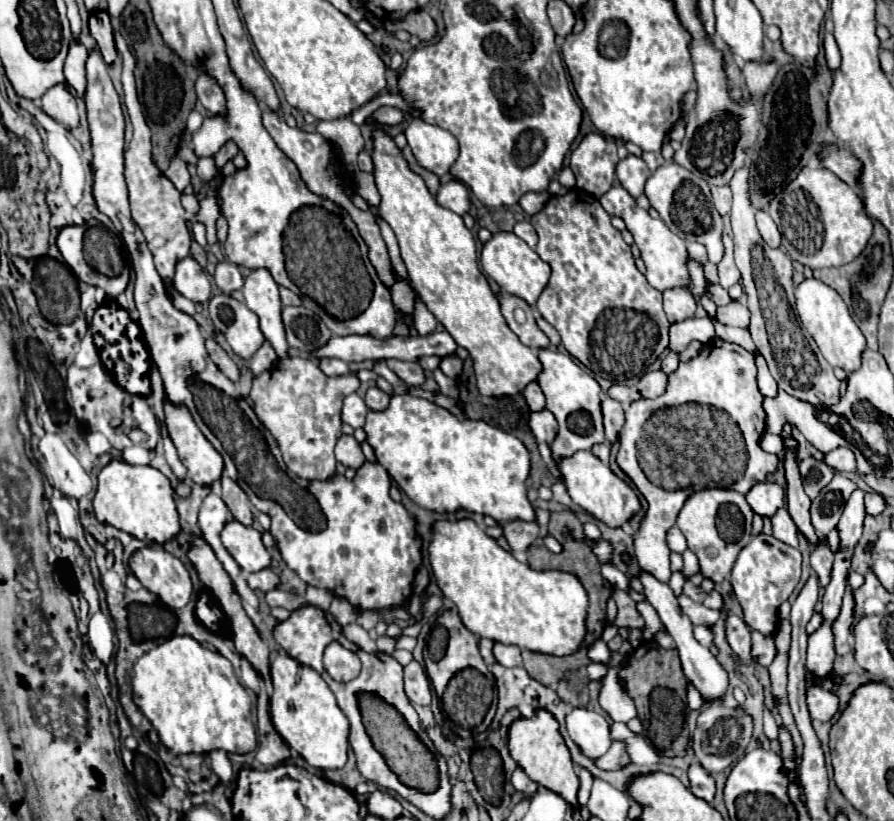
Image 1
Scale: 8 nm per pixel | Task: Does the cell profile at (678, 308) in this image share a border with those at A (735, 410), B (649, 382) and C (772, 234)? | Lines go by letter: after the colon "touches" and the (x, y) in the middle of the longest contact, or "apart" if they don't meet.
A: apart
B: apart
C: apart

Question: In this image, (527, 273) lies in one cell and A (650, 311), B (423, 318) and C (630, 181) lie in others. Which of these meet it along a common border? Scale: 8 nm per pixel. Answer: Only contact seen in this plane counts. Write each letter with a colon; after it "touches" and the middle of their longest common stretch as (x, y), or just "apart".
A: touches (548, 279)
B: apart
C: apart

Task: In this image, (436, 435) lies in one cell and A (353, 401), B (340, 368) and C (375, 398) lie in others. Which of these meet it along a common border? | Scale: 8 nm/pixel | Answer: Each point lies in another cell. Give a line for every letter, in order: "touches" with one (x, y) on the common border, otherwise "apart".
A: touches (365, 417)
B: apart
C: touches (381, 410)

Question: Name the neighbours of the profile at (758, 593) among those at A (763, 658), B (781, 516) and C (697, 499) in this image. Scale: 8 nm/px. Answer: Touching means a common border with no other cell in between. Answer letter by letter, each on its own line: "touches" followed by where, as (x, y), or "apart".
A: touches (762, 633)
B: touches (782, 540)
C: touches (736, 556)

